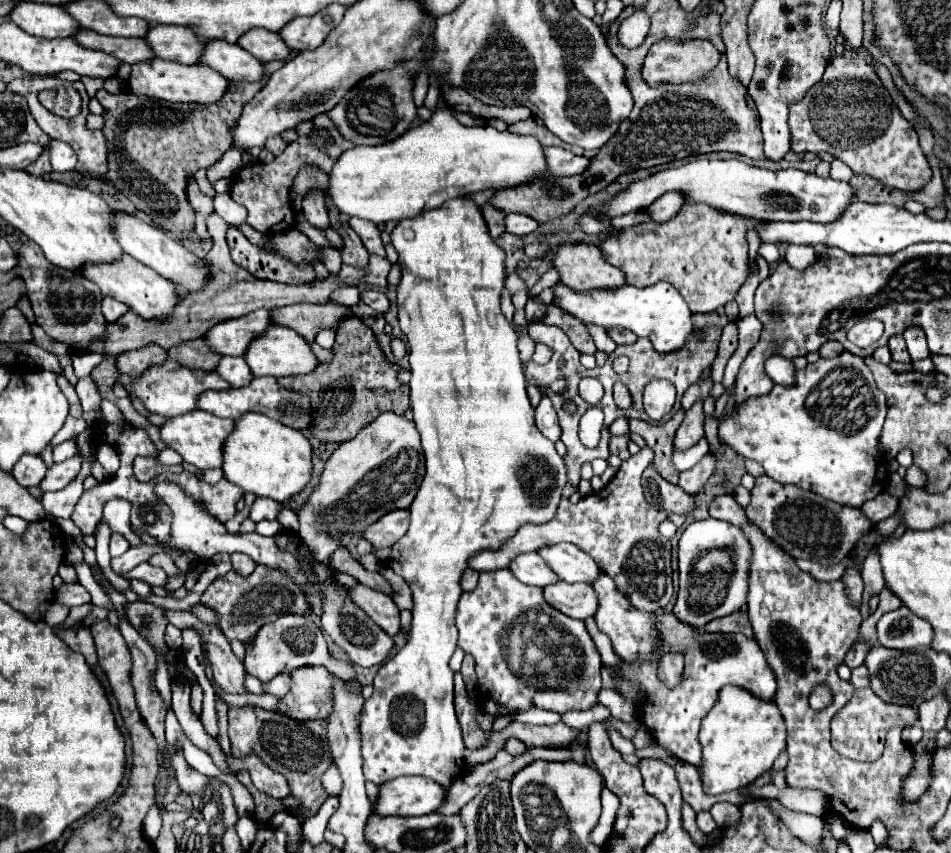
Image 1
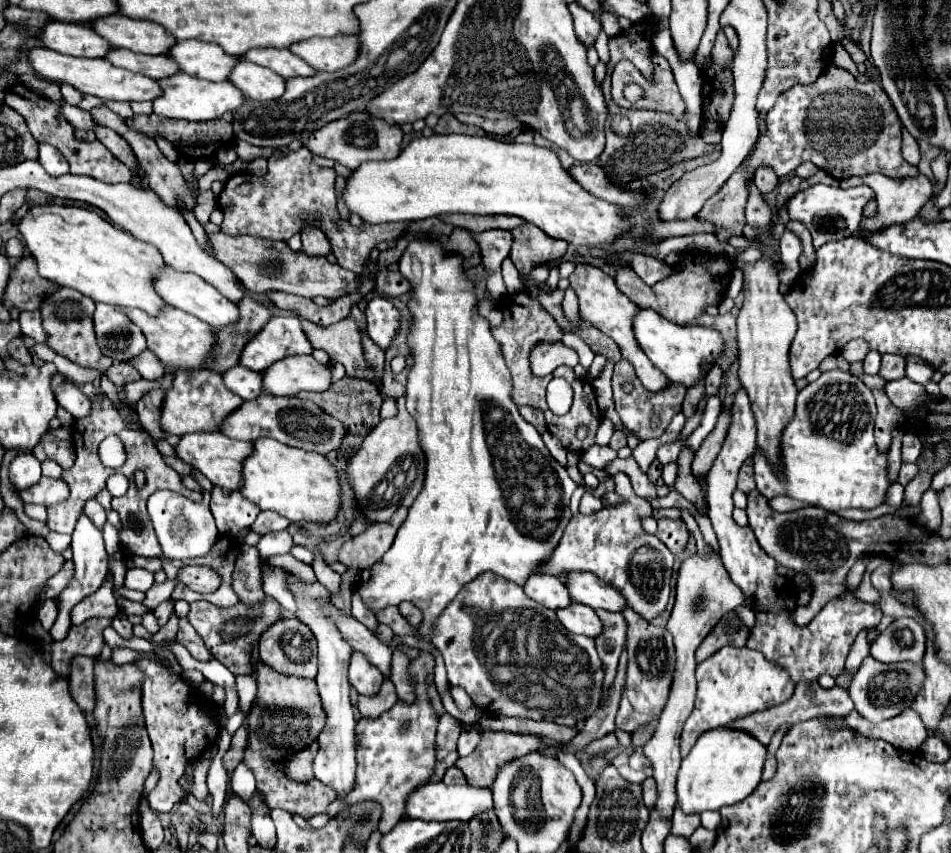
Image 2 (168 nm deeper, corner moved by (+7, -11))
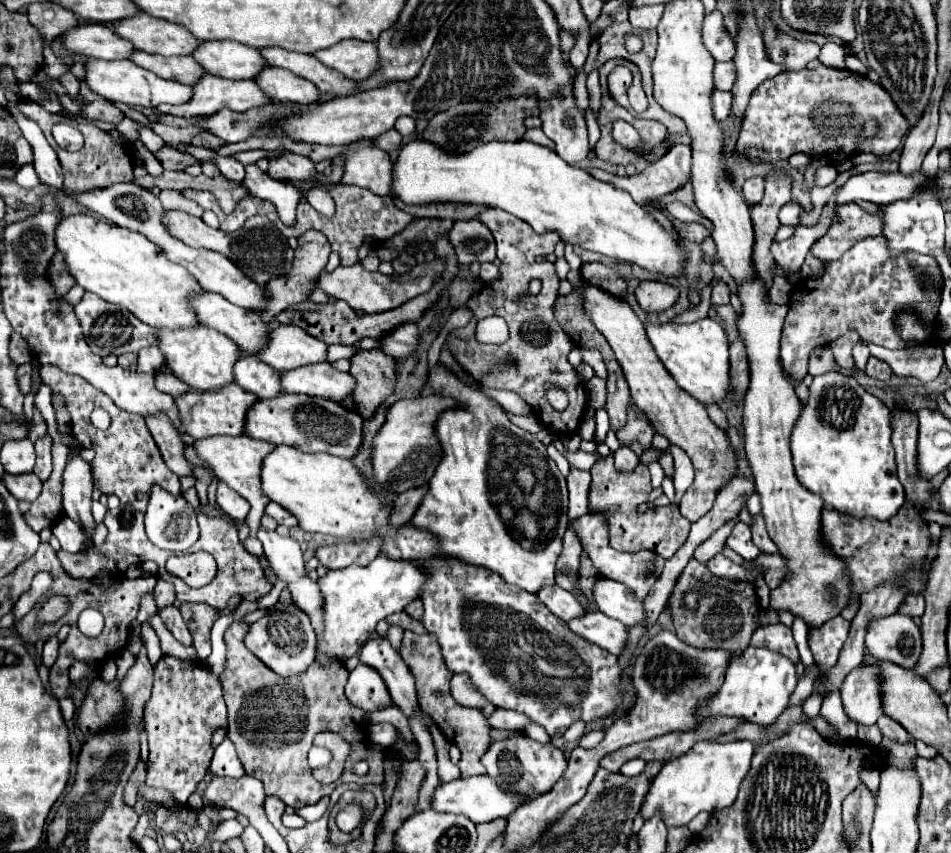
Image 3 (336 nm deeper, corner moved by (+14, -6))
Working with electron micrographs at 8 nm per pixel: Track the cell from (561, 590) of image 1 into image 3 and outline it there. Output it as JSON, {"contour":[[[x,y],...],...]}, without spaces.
{"contour":[[[586,611],[586,615],[580,615],[578,619],[570,619],[566,623],[576,635],[588,639],[590,643],[610,651],[612,655],[620,655],[626,643],[626,625],[606,617],[600,611]]]}

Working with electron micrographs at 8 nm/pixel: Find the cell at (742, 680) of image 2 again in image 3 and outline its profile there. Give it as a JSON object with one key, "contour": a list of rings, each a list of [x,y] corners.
{"contour":[[[748,647],[744,653],[734,653],[732,659],[728,659],[720,691],[716,691],[710,699],[706,699],[706,703],[698,707],[696,715],[698,719],[730,715],[730,717],[744,717],[758,725],[770,725],[788,707],[788,699],[796,683],[798,683],[796,667],[790,659],[768,649]]]}

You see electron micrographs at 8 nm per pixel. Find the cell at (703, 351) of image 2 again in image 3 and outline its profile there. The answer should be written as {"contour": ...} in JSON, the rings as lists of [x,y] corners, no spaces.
{"contour":[[[704,317],[690,325],[678,323],[648,323],[646,337],[652,343],[658,359],[664,363],[674,381],[686,389],[700,403],[718,403],[730,389],[728,379],[728,339],[722,325],[710,317]]]}

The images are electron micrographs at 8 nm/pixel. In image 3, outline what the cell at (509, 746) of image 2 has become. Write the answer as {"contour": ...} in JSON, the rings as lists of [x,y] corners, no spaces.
{"contour":[[[404,631],[400,655],[402,655],[402,659],[406,661],[406,665],[410,667],[412,675],[416,679],[416,691],[418,691],[420,709],[428,717],[434,719],[434,723],[440,727],[440,731],[444,733],[446,739],[456,741],[456,745],[462,751],[462,763],[470,763],[470,767],[460,767],[462,777],[484,775],[486,769],[482,767],[480,759],[482,759],[482,755],[488,751],[488,747],[492,743],[492,737],[490,737],[492,727],[490,727],[488,719],[478,709],[462,707],[452,699],[452,695],[450,695],[450,677],[452,677],[452,673],[448,671],[448,667],[442,661],[440,647],[438,647],[438,641],[434,639],[434,635],[430,635],[430,633],[416,635],[412,631]]]}

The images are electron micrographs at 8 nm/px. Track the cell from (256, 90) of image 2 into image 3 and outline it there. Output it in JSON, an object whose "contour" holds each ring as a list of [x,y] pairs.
{"contour":[[[262,67],[254,81],[258,83],[260,91],[270,95],[270,99],[274,101],[314,103],[314,99],[318,99],[318,89],[312,83],[280,67]]]}

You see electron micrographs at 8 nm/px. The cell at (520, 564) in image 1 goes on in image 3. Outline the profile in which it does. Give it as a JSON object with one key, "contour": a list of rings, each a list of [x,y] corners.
{"contour":[[[558,585],[554,587],[544,587],[542,593],[538,593],[538,599],[542,599],[542,603],[562,621],[574,619],[578,615],[584,613],[582,605],[574,599],[574,595]]]}

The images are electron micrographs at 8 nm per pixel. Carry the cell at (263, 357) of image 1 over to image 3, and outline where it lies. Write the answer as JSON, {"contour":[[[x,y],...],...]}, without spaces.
{"contour":[[[312,363],[294,371],[282,371],[280,383],[284,393],[304,393],[332,401],[342,401],[354,389],[354,379],[348,373],[336,371],[330,363]]]}

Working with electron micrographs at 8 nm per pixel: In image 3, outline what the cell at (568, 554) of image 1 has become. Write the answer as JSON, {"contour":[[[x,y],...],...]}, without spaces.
{"contour":[[[598,577],[594,581],[592,595],[598,605],[598,611],[602,611],[604,615],[622,621],[626,627],[642,623],[642,601],[636,599],[636,595],[626,585],[606,577]]]}

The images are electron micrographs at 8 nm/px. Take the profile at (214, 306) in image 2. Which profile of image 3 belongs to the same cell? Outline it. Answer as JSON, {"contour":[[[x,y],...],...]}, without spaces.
{"contour":[[[196,291],[190,295],[190,305],[194,307],[194,313],[202,325],[228,335],[240,349],[250,355],[256,353],[268,337],[270,329],[254,311],[232,305],[218,293]]]}

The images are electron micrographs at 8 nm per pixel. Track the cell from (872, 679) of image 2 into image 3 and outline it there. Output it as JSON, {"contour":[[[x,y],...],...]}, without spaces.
{"contour":[[[862,663],[842,683],[842,705],[850,719],[874,725],[882,715],[882,671],[880,665]]]}

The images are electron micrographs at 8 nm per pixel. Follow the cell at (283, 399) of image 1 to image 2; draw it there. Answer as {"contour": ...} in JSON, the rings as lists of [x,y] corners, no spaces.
{"contour":[[[261,394],[257,400],[247,400],[243,402],[241,410],[229,414],[221,426],[221,432],[235,440],[255,442],[259,438],[273,438],[287,446],[311,450],[317,454],[329,454],[341,448],[347,428],[337,418],[323,412],[323,408],[319,408],[311,400],[277,398],[271,394]]]}

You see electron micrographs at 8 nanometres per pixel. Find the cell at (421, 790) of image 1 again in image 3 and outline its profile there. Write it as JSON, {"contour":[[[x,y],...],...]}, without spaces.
{"contour":[[[488,775],[456,779],[450,783],[440,783],[432,795],[432,809],[442,813],[460,813],[466,815],[474,823],[486,823],[498,817],[508,817],[518,807],[518,795],[508,795],[500,791],[500,787]]]}

